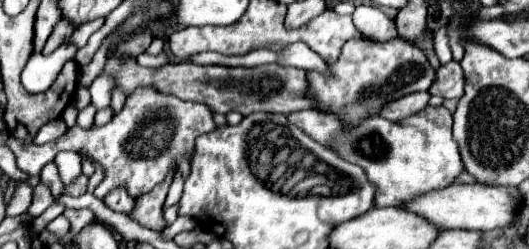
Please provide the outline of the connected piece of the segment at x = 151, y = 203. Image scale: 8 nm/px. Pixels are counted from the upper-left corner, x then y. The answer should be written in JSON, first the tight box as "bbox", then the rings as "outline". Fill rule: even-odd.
{"bbox":[132,173,174,231],"outline":[[[170,173],[170,177],[166,177],[166,181],[158,187],[154,187],[150,193],[142,195],[136,199],[136,209],[132,213],[132,219],[136,219],[140,225],[150,227],[154,231],[162,231],[164,229],[164,217],[162,217],[162,205],[170,187],[174,173]]]}

